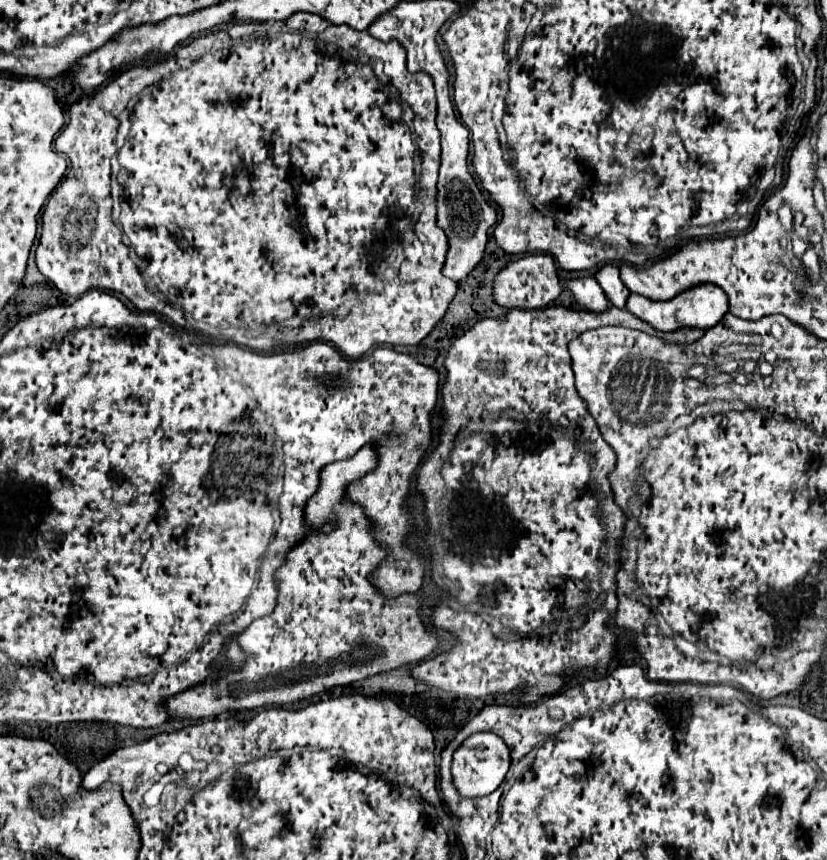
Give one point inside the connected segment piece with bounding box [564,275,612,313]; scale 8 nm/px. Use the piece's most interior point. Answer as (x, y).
(587, 291)

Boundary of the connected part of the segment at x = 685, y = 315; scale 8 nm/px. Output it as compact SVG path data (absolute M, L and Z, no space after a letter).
M696 285L696 289L688 289L688 293L682 293L680 297L672 297L672 301L662 301L662 303L648 301L648 297L632 293L628 297L626 309L636 317L644 319L646 323L650 323L658 331L676 331L680 327L710 329L728 313L728 297L722 289L716 289L716 285Z

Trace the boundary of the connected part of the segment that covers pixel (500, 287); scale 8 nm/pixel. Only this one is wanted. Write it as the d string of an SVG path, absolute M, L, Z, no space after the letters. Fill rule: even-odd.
M528 255L518 261L508 263L494 281L494 299L502 307L520 309L542 309L548 307L562 293L560 277L556 273L556 263L550 255Z

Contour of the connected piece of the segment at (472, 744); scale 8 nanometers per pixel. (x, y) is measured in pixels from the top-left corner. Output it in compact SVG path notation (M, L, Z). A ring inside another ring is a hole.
M476 733L474 737L468 737L454 753L452 759L454 785L460 791L460 795L468 799L488 795L504 781L508 767L510 767L510 753L504 741L494 733Z

